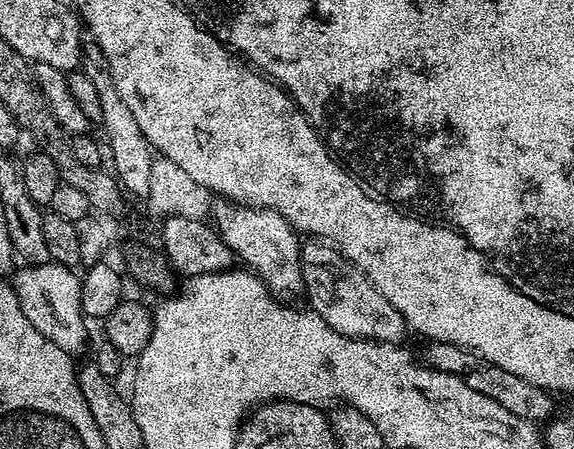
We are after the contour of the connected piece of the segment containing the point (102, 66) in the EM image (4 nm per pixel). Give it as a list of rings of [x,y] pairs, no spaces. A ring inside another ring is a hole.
[[[88,39],[82,45],[82,72],[88,79],[93,80],[94,87],[98,90],[98,99],[102,103],[102,119],[99,124],[104,128],[104,133],[108,136],[106,149],[110,154],[110,165],[114,170],[114,176],[120,182],[120,188],[125,194],[141,199],[147,198],[150,191],[150,171],[154,150],[152,144],[142,135],[142,127],[138,127],[138,119],[134,119],[130,107],[126,107],[126,99],[116,86],[114,75],[110,71],[110,63],[104,57],[104,52],[100,50],[100,44],[94,39]]]

